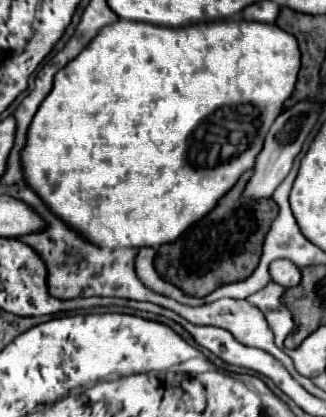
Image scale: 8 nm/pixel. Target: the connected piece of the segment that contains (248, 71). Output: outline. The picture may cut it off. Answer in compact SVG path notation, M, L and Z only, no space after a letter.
M119 20L111 26L105 26L91 42L89 46L83 50L83 54L79 54L73 62L69 62L63 70L57 72L55 76L55 84L53 84L53 90L49 92L49 96L41 102L31 126L29 126L29 138L27 138L27 144L21 152L21 162L23 162L23 170L27 172L25 174L25 180L29 182L29 186L45 200L45 204L59 216L63 218L65 222L69 222L69 226L73 226L73 230L77 230L79 234L83 234L87 240L103 246L103 248L127 248L127 246L133 246L133 248L143 248L143 246L153 246L153 248L159 248L161 244L169 244L169 242L175 242L175 238L179 238L179 234L183 234L191 224L195 224L199 218L203 218L203 214L209 214L213 208L215 208L215 202L219 202L219 198L223 198L223 194L227 194L227 190L231 190L231 186L235 186L235 182L239 180L239 176L245 172L245 170L251 170L255 166L255 158L259 154L259 150L263 148L263 142L265 142L265 136L267 136L267 130L271 128L271 124L275 122L275 118L283 112L283 104L285 100L293 94L295 90L295 82L297 82L297 72L299 72L299 66L301 66L301 52L299 52L299 46L297 46L297 40L295 36L291 36L289 32L281 30L279 26L275 24L259 24L259 22L247 22L247 20L219 20L219 22L203 22L203 24L191 24L191 26L183 26L183 28L165 28L165 26L155 26L155 24L145 24L145 22L131 22L131 20Z

